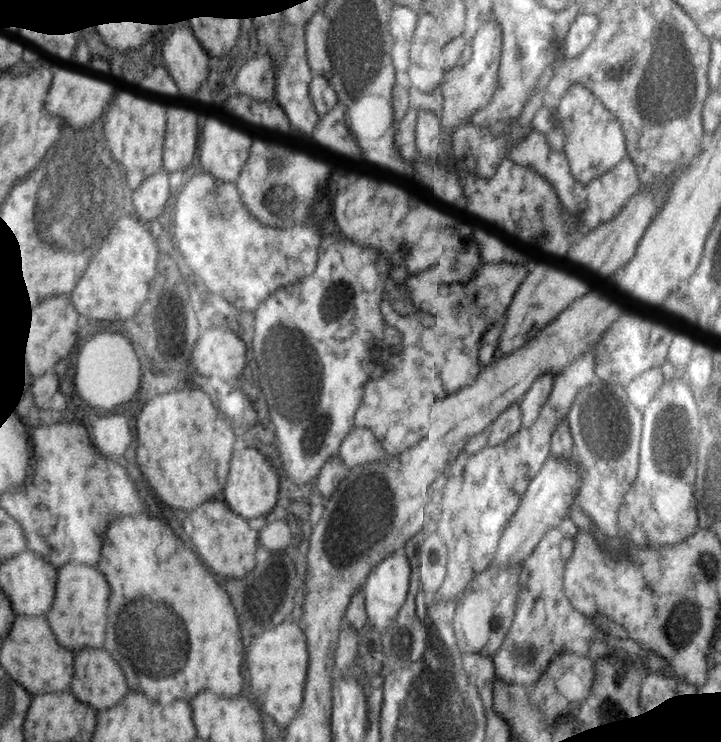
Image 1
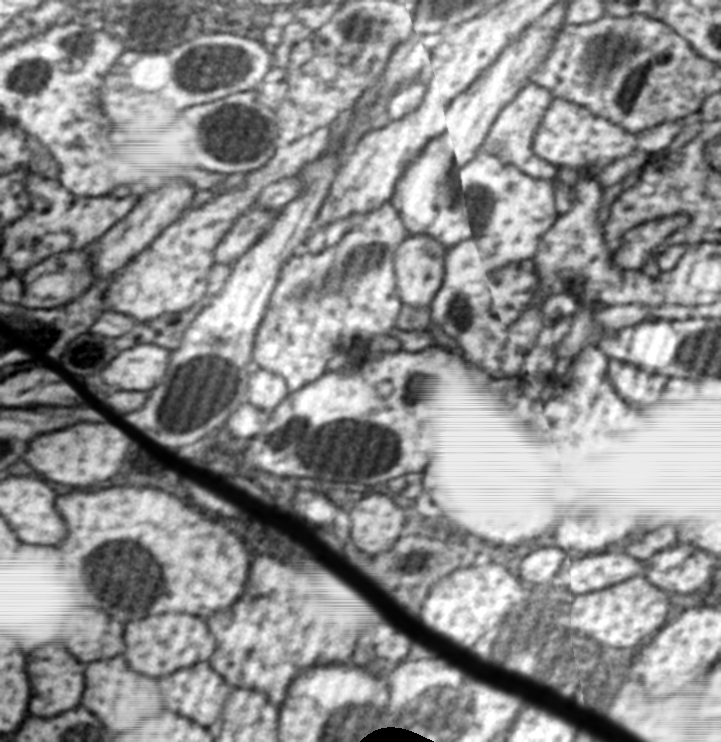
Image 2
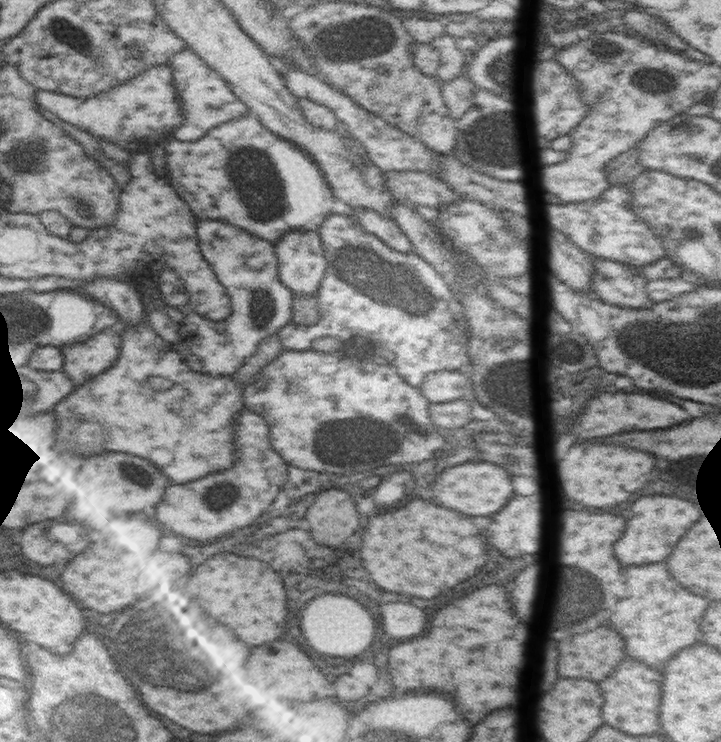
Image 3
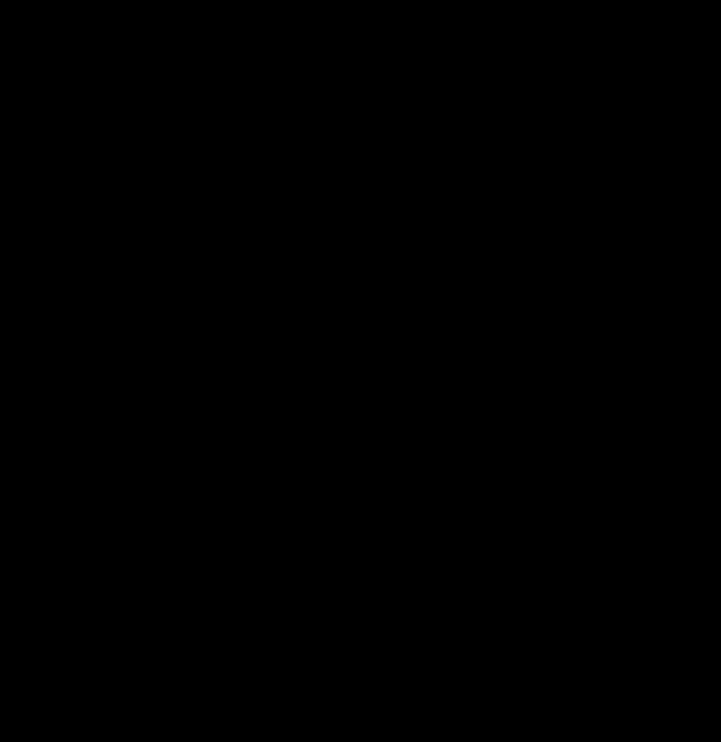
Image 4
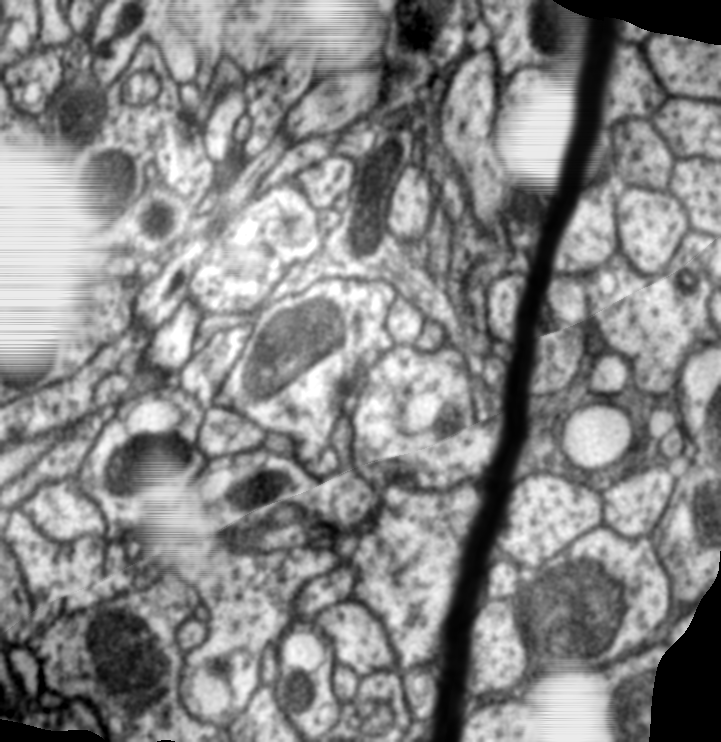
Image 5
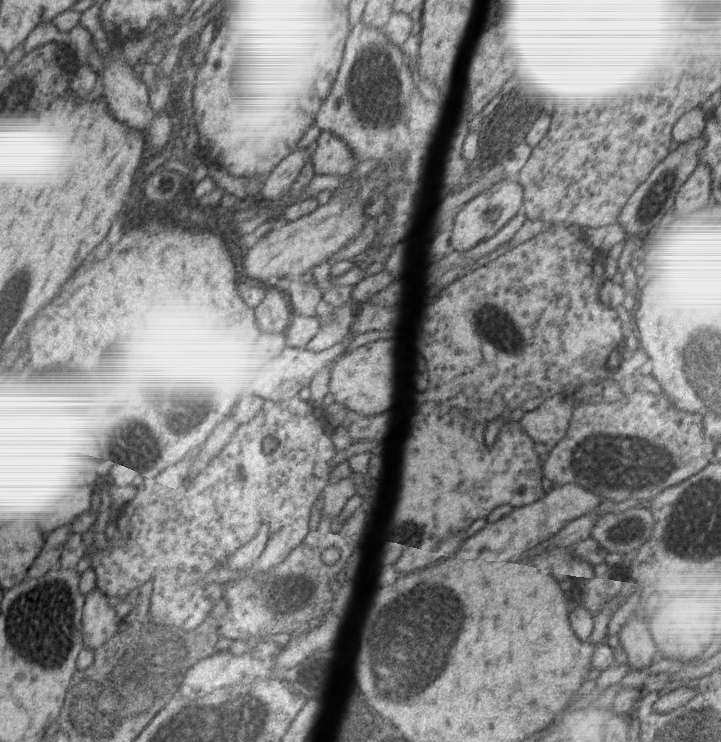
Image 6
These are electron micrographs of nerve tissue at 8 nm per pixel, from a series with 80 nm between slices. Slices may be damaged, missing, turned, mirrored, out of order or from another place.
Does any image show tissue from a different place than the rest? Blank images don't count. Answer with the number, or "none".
6

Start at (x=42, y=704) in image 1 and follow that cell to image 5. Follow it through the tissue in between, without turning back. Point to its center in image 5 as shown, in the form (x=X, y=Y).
(x=702, y=127)

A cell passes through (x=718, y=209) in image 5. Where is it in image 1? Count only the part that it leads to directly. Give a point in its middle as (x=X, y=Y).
(x=30, y=655)

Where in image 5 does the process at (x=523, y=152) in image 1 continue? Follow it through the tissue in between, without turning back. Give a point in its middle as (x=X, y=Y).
(x=60, y=510)

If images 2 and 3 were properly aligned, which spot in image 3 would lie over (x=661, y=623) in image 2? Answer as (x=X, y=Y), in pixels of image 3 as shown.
(x=66, y=591)

